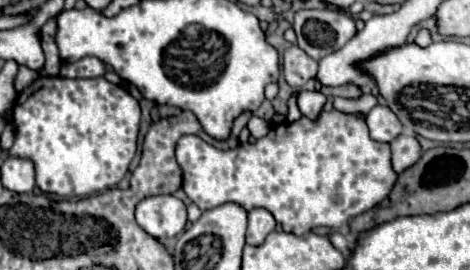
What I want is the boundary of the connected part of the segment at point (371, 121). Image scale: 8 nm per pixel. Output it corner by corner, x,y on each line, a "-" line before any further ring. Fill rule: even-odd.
386,104
374,106
366,116
366,124
376,142
392,142
402,134
402,122
398,122
398,116

